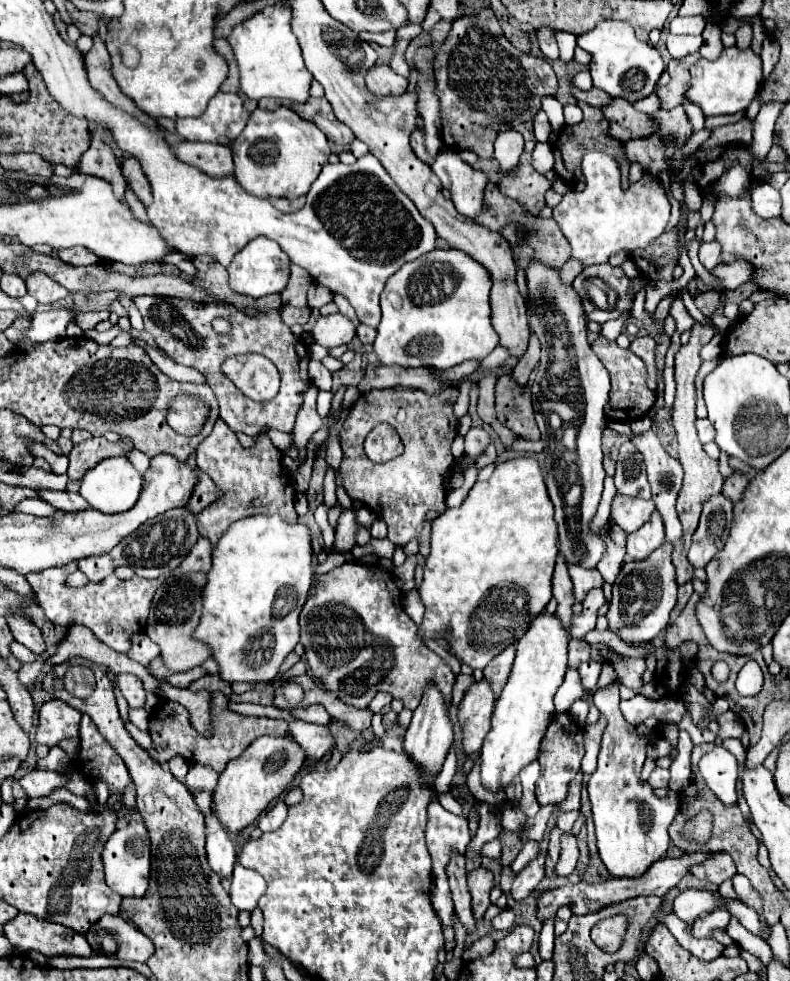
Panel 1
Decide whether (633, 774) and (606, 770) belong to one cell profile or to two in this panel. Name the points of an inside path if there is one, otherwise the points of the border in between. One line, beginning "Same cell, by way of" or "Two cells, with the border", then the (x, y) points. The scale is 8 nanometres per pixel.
Same cell, by way of (619, 774)

